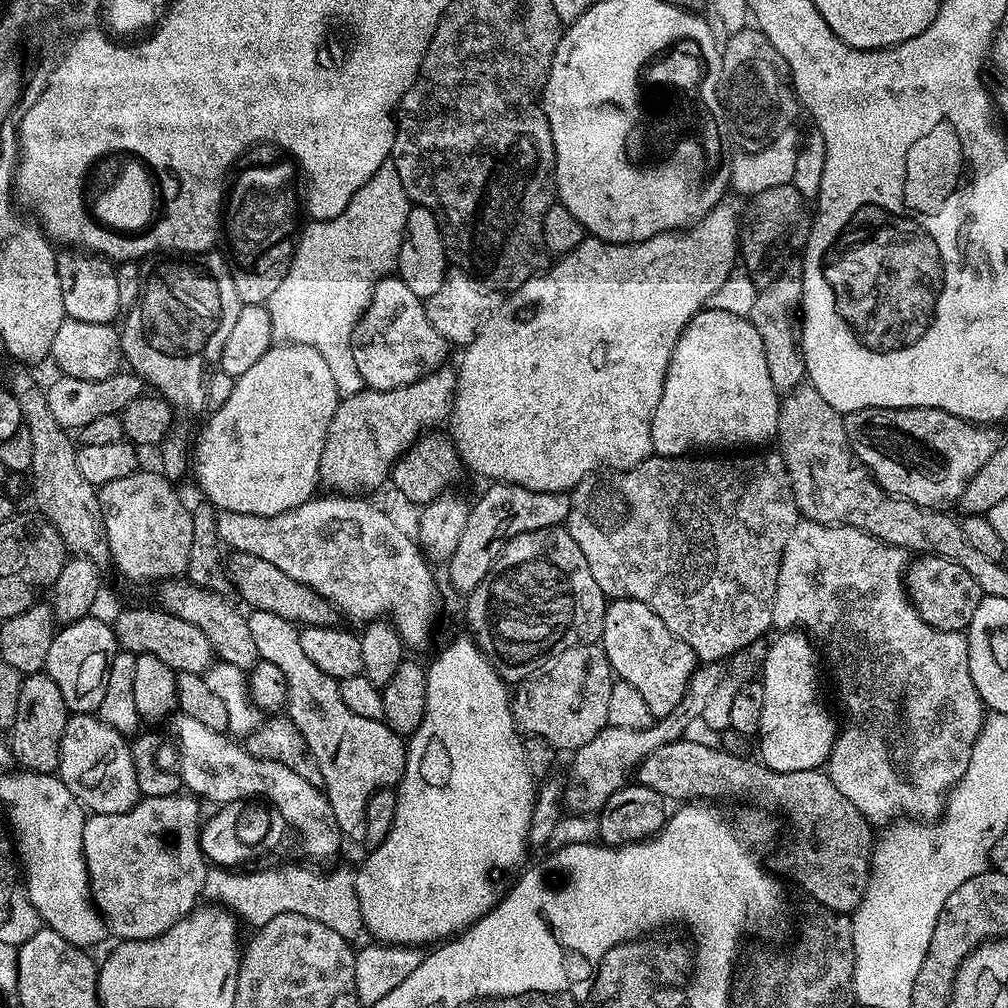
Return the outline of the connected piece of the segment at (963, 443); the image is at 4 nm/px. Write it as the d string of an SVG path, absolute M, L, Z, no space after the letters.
M867 408L866 410L858 410L857 412L849 412L844 416L844 425L846 426L846 434L848 441L858 459L864 463L864 467L868 469L874 479L881 484L892 496L901 496L904 500L914 502L923 508L947 509L947 504L955 505L959 501L960 496L966 490L966 486L974 478L974 474L978 474L978 470L982 466L986 466L990 454L994 454L994 450L998 447L998 439L996 440L996 428L992 426L981 426L971 424L969 420L958 418L954 414L946 414L946 410L938 410L937 408Z

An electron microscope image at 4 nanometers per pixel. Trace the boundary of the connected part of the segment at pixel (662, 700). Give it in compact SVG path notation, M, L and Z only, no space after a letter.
M616 598L605 607L600 644L613 673L642 694L653 718L670 714L678 706L698 667L694 650L672 633L650 606L637 600Z

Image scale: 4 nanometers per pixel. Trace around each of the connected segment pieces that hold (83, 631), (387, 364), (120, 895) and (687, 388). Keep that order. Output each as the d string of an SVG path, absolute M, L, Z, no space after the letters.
M96 614L72 620L53 635L43 671L56 683L58 690L62 690L62 698L69 713L92 714L99 709L104 693L104 679L117 651L113 625L109 621L107 624L106 621L99 620Z
M393 274L383 276L374 286L372 300L352 335L352 349L354 363L358 365L358 374L362 374L365 385L377 392L385 392L418 382L436 368L445 367L447 360L444 359L450 345L434 326L430 326L424 300L416 296L399 275Z
M191 794L146 796L141 798L130 810L126 810L120 814L92 814L85 819L84 829L82 830L82 846L84 847L86 866L88 867L88 881L92 884L92 898L96 909L100 911L101 916L104 918L107 931L111 933L111 935L113 932L113 934L117 936L115 938L117 941L123 942L126 940L154 938L158 934L170 930L170 926L174 926L174 922L178 922L182 917L187 916L193 908L197 907L198 901L201 899L204 891L206 874L210 867L208 860L205 859L199 846L199 836L202 825L200 804L201 801Z
M705 306L684 327L674 346L662 398L658 398L652 419L652 451L658 456L683 456L697 450L748 450L751 444L767 445L764 443L776 434L781 399L774 382L770 382L766 350L762 350L762 338L751 319Z

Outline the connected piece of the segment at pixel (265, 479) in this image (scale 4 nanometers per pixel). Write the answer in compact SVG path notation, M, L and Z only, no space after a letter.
M287 342L273 343L272 348L266 350L266 354L262 354L262 358L258 358L258 362L254 362L254 366L250 366L250 370L246 370L246 374L236 377L236 385L230 398L226 398L226 402L222 402L222 406L218 406L218 410L207 417L209 420L205 422L196 444L194 440L194 476L196 472L196 480L200 483L201 490L204 491L203 499L213 508L222 512L254 514L255 516L277 516L283 512L293 512L307 500L313 499L320 478L322 446L324 439L328 437L334 410L340 404L341 399L341 394L336 389L334 382L334 374L330 374L330 366L326 366L326 358L322 358L322 354L318 354L318 350L314 350L314 346Z

